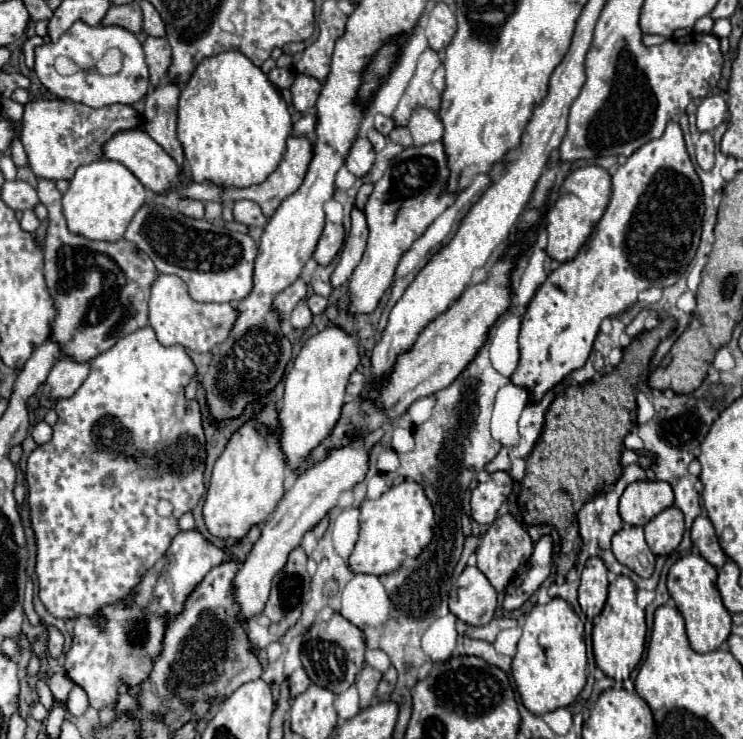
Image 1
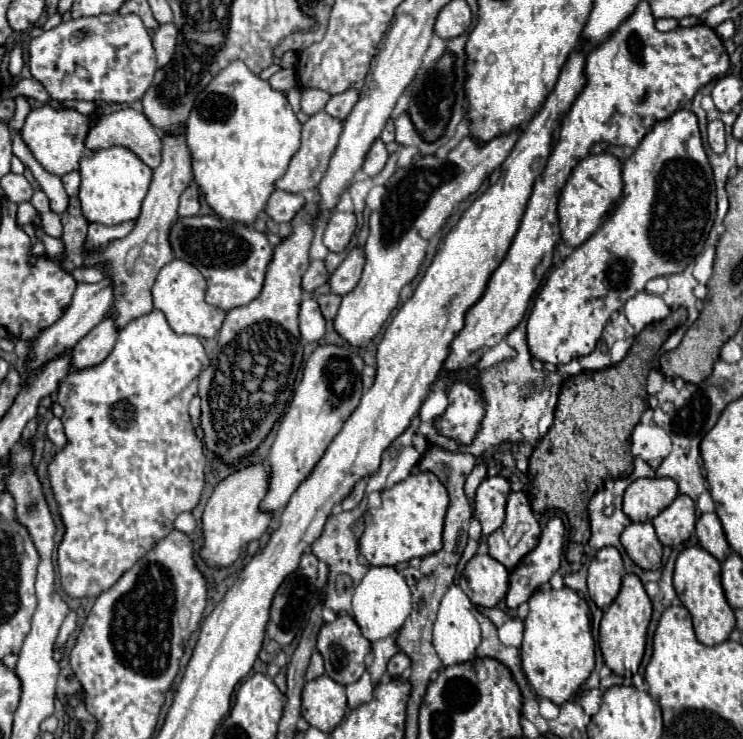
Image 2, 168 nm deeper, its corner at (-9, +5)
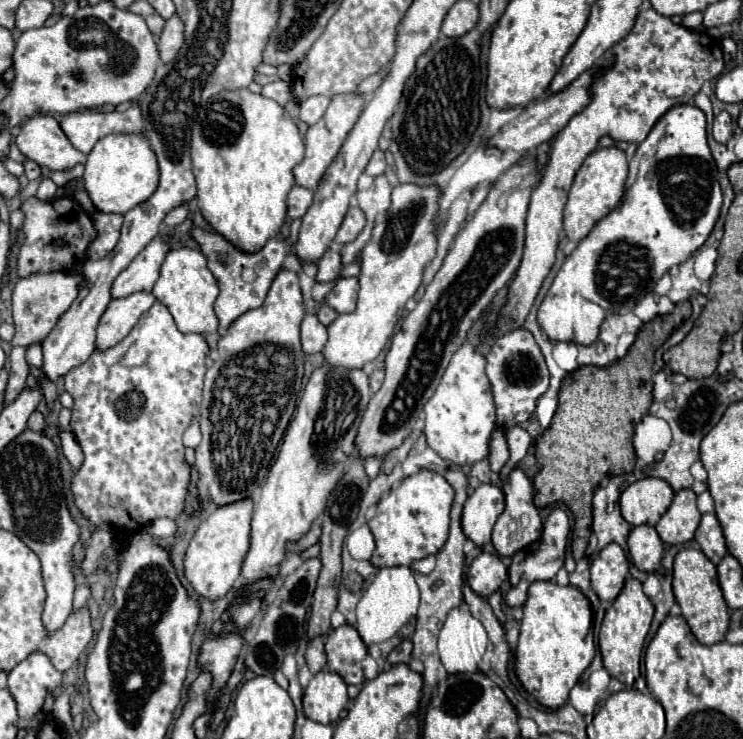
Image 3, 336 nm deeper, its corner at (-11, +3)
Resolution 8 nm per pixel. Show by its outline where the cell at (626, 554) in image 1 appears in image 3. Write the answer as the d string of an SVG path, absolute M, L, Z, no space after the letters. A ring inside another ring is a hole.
M635 526L629 534L629 556L643 572L655 572L661 566L663 542L653 526Z

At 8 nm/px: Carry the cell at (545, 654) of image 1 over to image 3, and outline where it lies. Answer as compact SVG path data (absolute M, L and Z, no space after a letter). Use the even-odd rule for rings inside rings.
M539 580L529 586L515 650L515 674L539 704L547 708L563 706L569 690L591 664L595 656L595 644L587 640L591 618L591 604L575 586L559 586L553 580Z

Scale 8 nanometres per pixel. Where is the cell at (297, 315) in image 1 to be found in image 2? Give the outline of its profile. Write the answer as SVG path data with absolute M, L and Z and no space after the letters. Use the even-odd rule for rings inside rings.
M305 296L305 300L301 302L299 330L307 342L319 342L325 332L325 318L319 310L317 300L313 300L311 296Z

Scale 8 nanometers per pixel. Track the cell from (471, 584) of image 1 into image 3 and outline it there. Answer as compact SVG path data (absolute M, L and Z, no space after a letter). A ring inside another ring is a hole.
M481 552L469 566L469 586L479 596L491 596L507 580L507 566L497 554Z

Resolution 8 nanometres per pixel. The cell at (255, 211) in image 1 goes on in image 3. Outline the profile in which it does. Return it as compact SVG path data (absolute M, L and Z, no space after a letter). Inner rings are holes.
M295 186L289 192L289 218L301 218L313 202L313 190Z

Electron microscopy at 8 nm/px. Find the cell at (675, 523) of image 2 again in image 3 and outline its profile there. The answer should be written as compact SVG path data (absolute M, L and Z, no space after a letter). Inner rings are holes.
M679 490L669 510L657 522L657 534L667 544L683 544L693 538L701 514L697 510L697 494L693 490Z

